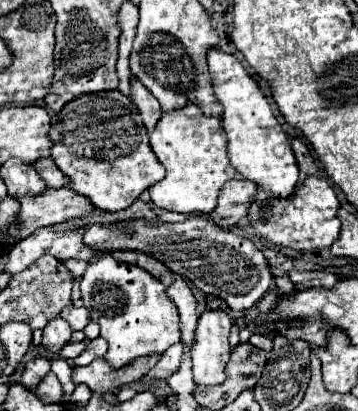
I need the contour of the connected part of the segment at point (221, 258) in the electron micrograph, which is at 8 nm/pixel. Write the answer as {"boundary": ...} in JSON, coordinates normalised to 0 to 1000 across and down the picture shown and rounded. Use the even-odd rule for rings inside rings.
{"boundary":[[[285,518],[274,543],[235,543],[246,562],[235,572],[240,596],[268,611],[318,611],[318,606],[374,606],[402,611],[441,635],[464,640],[480,664],[531,679],[564,713],[603,718],[637,737],[648,757],[698,752],[715,732],[737,723],[760,689],[760,664],[749,630],[709,601],[704,586],[615,557],[587,528],[542,528],[514,543],[458,543],[458,538],[385,538],[346,543],[352,562],[296,557],[285,547],[330,543],[324,518]],[[520,567],[536,567],[520,577]]]}

